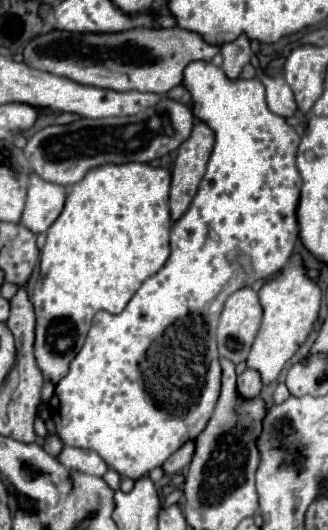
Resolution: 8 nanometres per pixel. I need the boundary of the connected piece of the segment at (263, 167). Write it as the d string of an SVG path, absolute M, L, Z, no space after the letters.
M189 64L187 72L183 74L183 86L191 92L193 96L193 116L201 122L205 122L213 134L215 134L215 146L207 164L207 172L201 180L199 192L193 198L189 210L177 220L173 222L171 228L171 256L165 262L165 266L153 274L151 278L147 278L143 282L143 286L135 292L135 296L131 298L131 302L127 304L127 308L121 314L111 316L109 312L97 312L93 318L93 326L87 334L85 346L81 348L81 352L75 356L75 360L71 362L69 374L55 386L55 394L51 400L51 418L55 422L57 434L61 436L63 444L67 446L75 446L75 448L87 448L87 450L95 450L109 468L117 470L119 474L137 480L143 478L145 474L149 474L153 468L161 466L181 444L185 444L191 438L197 438L199 432L205 428L205 424L209 422L213 408L217 404L219 398L219 390L221 390L221 366L219 366L219 354L217 354L217 344L215 344L215 328L217 328L217 320L219 320L219 312L223 310L223 304L227 300L227 296L239 288L243 288L247 284L247 276L237 270L235 264L227 264L225 254L233 248L243 250L245 254L251 256L253 260L253 268L255 274L251 276L251 280L259 280L259 278L269 278L275 272L283 270L283 266L287 264L287 260L291 258L293 246L297 242L299 236L299 228L297 228L297 218L295 218L295 208L299 202L299 192L301 192L301 176L297 172L295 166L295 154L297 154L297 146L299 146L299 134L287 124L287 120L283 116L273 114L267 108L265 102L265 86L261 84L259 78L251 78L251 80L227 80L227 76L223 74L221 68L213 66L213 64Z

